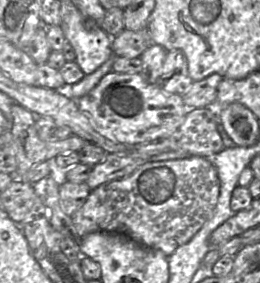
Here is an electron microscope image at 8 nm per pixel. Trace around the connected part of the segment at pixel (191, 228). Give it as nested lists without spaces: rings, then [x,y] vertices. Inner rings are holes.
[[[201,156],[148,161],[130,175],[91,190],[71,220],[78,239],[92,232],[118,233],[170,256],[212,217],[219,193],[217,170]]]

